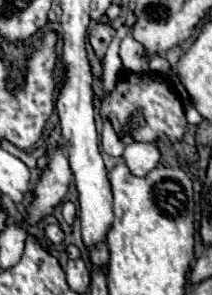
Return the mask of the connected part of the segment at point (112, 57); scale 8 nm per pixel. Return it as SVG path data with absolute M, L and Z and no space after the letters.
M121 26L116 31L116 36L112 40L106 52L104 59L104 84L114 89L118 81L118 73L122 68L122 61L119 57L119 47L121 43L121 36L127 36L130 30L126 26Z

